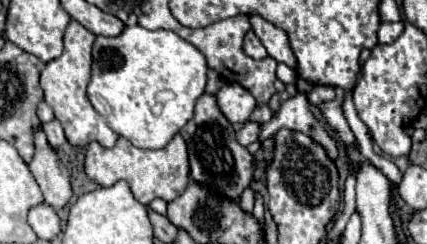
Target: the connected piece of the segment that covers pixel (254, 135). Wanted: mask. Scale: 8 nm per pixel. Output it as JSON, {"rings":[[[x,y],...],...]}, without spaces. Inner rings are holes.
{"rings":[[[246,122],[246,124],[242,126],[242,130],[236,132],[236,140],[238,140],[238,144],[248,146],[250,142],[256,142],[256,140],[258,140],[258,132],[260,132],[260,126],[258,126],[258,124]]]}

